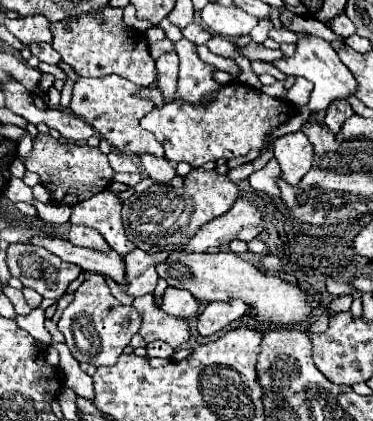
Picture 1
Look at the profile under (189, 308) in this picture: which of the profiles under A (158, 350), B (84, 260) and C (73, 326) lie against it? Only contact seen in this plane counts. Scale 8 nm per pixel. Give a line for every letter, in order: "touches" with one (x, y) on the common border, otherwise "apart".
A: apart
B: apart
C: apart

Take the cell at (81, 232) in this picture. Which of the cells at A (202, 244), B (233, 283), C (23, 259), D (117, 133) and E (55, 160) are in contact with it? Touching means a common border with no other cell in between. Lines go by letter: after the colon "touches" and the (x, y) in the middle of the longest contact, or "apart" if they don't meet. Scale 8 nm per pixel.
A: apart
B: apart
C: apart
D: apart
E: apart

